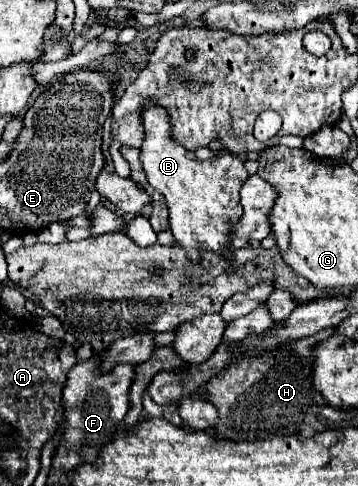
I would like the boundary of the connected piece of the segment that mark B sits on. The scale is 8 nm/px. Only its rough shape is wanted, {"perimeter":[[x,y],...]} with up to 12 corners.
{"perimeter":[[144,110],[140,160],[190,262],[232,258],[248,178],[234,154],[200,162]]}

